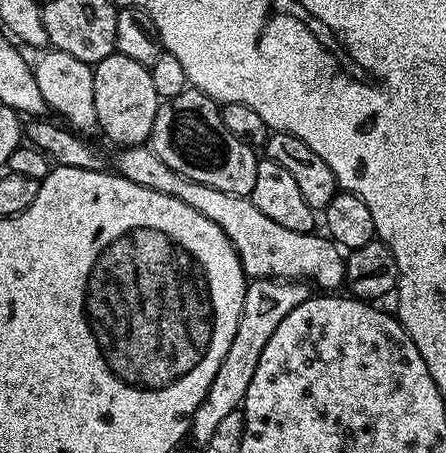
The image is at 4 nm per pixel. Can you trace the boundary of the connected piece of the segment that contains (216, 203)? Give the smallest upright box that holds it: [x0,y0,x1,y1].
[114,145,345,292]

